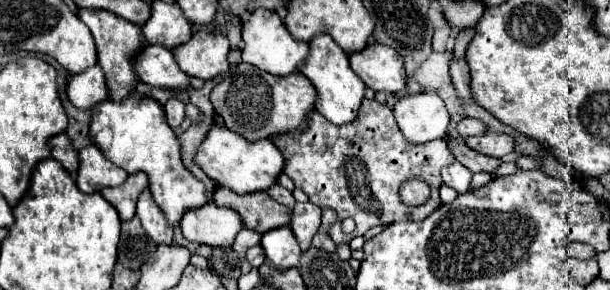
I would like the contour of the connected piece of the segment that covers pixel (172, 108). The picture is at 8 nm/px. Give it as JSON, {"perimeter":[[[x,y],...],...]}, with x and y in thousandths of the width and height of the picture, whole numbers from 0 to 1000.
{"perimeter":[[[277,341],[270,362],[267,362],[267,376],[270,376],[270,397],[274,397],[274,424],[284,438],[284,445],[290,445],[293,431],[297,431],[297,417],[300,417],[300,403],[303,403],[303,362],[297,355],[297,348],[290,348],[290,341]]]}

